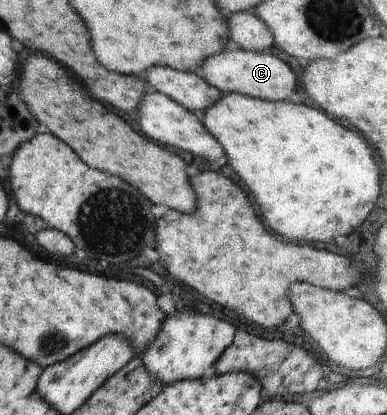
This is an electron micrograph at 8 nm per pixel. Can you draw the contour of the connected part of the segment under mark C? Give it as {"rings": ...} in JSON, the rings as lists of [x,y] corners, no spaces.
{"rings":[[[231,41],[223,53],[211,55],[201,65],[202,77],[221,92],[248,95],[265,101],[287,101],[289,95],[296,90],[296,73],[291,66],[274,54],[257,53],[243,48],[233,49]]]}

